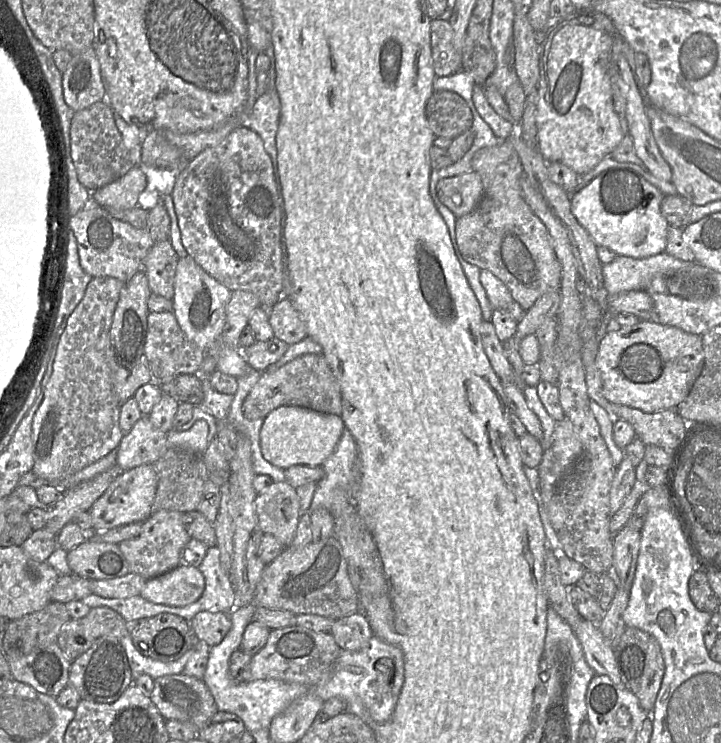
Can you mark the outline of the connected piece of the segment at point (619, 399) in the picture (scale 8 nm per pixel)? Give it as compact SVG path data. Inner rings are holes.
M649 320L636 325L608 331L600 342L596 365L601 373L603 394L612 404L624 405L646 413L676 409L688 396L704 366L704 350L701 335L680 328Z

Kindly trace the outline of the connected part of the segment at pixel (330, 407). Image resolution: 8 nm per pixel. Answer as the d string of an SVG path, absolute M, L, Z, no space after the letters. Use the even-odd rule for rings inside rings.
M323 354L302 355L272 373L262 373L245 398L242 411L249 420L264 419L281 406L298 406L341 416L341 387Z

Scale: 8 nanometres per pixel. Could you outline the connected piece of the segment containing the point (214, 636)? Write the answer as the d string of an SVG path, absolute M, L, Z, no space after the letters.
M201 611L191 620L196 639L204 641L209 647L219 644L231 629L228 613Z

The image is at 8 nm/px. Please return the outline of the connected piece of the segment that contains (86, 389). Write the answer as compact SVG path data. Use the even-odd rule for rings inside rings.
M112 277L93 278L88 283L82 300L68 318L59 340L53 372L32 422L34 463L31 471L47 482L61 480L101 459L118 448L124 435L119 426L120 404L114 394L106 355L113 315L125 283Z

